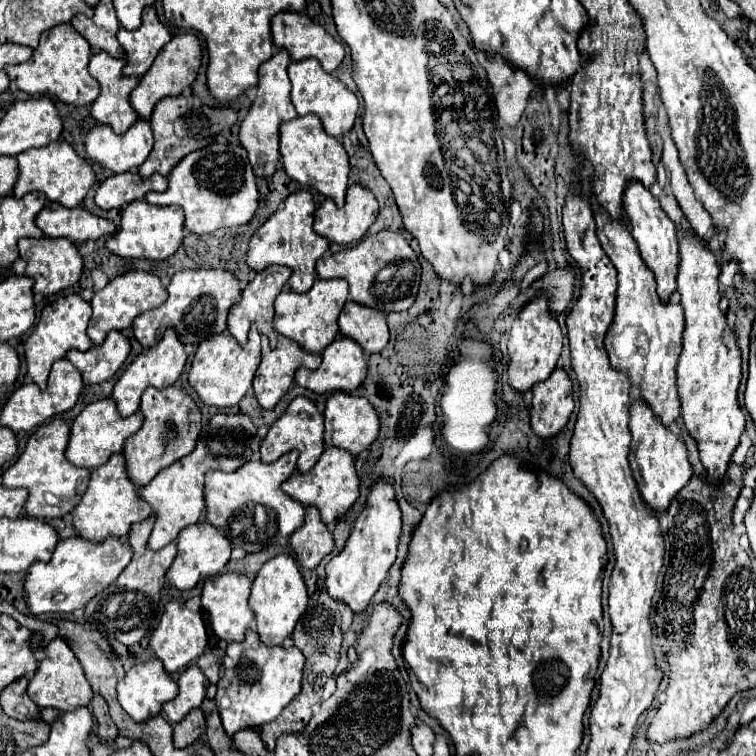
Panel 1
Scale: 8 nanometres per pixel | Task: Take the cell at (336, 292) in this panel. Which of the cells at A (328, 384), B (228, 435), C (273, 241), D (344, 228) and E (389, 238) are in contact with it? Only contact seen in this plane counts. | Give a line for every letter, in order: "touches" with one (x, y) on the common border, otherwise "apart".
A: touches (330, 343)
B: apart
C: touches (299, 292)
D: apart
E: touches (340, 278)

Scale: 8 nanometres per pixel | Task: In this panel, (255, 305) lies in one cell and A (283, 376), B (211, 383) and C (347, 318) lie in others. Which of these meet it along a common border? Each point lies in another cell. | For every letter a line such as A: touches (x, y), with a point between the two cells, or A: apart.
A: touches (270, 343)
B: touches (247, 335)
C: apart

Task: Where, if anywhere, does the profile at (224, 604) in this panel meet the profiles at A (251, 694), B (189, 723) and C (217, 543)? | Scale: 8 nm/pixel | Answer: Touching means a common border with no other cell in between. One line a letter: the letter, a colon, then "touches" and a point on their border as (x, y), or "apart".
A: touches (242, 639)
B: apart
C: touches (215, 575)

